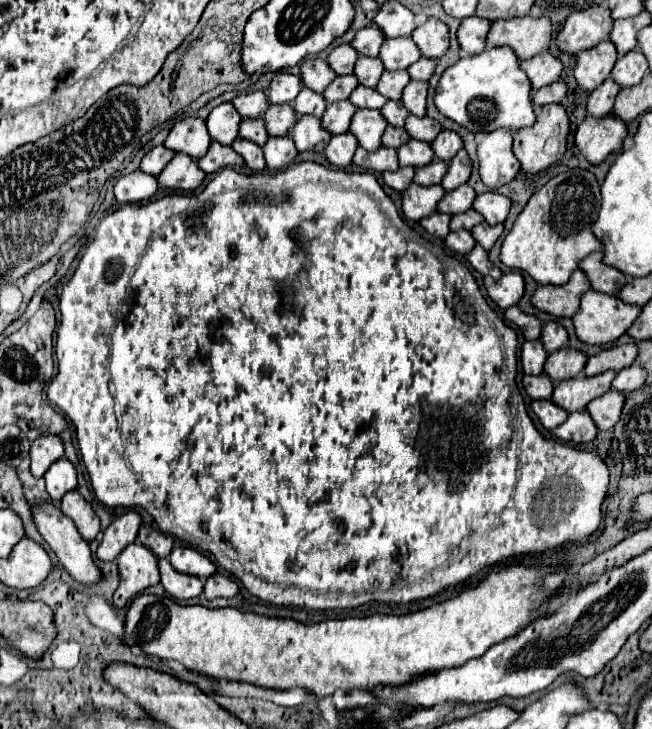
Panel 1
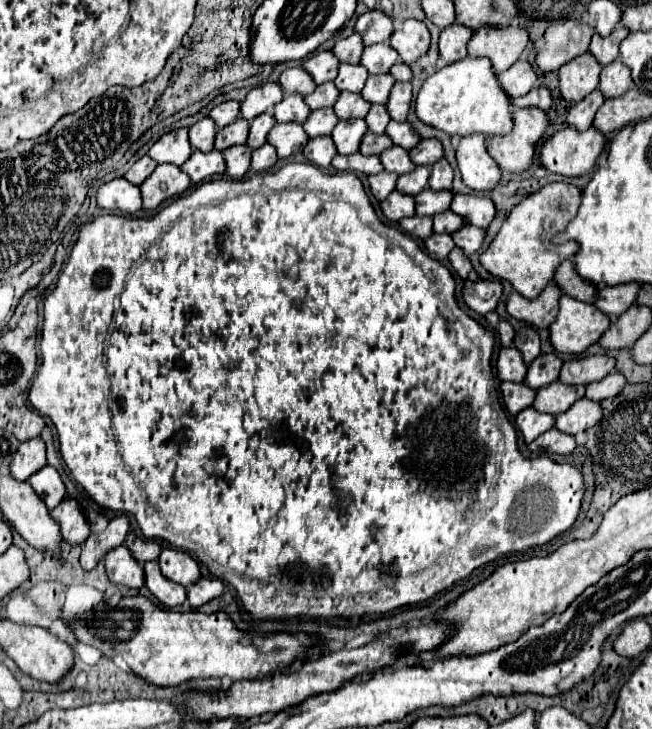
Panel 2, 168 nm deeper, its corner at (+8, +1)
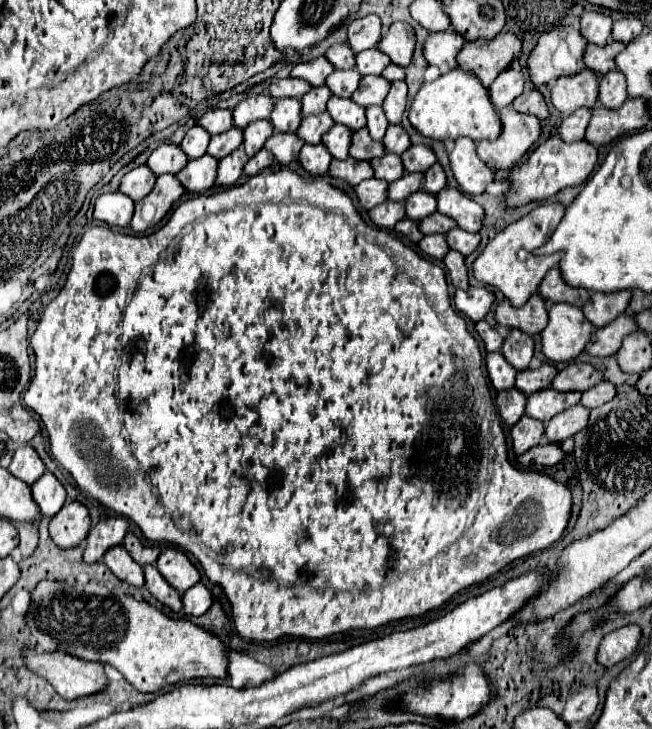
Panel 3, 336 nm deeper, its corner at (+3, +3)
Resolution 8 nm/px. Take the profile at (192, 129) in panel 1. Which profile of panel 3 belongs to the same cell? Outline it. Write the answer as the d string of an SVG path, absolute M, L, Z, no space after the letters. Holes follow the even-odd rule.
M163 143L149 155L147 165L155 175L163 175L163 173L179 173L187 165L187 161L189 159L179 145Z

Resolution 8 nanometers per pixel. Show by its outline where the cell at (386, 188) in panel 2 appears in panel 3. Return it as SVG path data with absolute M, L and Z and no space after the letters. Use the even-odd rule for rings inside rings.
M371 177L371 179L361 181L355 189L357 189L357 197L359 197L361 205L365 209L373 209L375 205L387 201L387 187L389 187L387 181Z

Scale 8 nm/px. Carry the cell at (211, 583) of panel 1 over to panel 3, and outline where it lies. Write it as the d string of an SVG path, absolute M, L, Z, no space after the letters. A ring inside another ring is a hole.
M203 583L193 585L183 593L183 611L187 615L203 615L213 603L213 593Z

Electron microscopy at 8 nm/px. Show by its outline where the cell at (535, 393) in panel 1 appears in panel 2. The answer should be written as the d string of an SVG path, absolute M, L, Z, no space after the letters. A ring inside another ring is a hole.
M502 383L500 393L504 399L504 407L510 415L518 415L522 409L530 407L536 391L526 387L524 383Z

